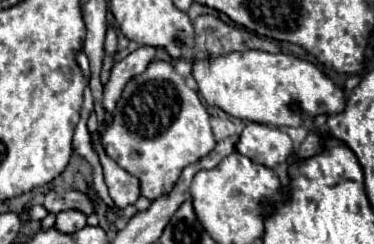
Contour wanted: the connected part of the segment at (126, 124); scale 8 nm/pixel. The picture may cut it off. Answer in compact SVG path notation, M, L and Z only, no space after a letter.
M163 60L151 62L141 76L129 80L101 142L111 160L141 180L141 194L149 200L169 194L181 170L207 156L217 144L199 94L185 86L171 62Z

